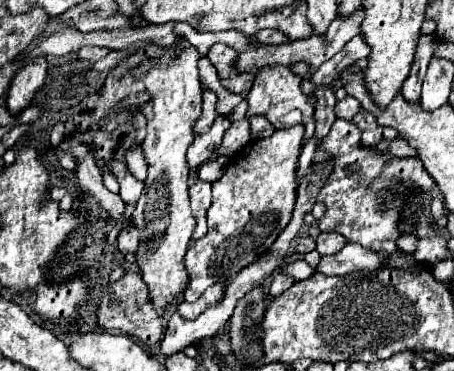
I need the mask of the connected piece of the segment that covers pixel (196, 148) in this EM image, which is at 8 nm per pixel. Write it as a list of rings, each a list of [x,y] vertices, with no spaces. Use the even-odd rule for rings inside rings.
[[[218,117],[216,125],[212,125],[212,129],[208,133],[196,137],[196,141],[186,151],[186,159],[188,159],[188,165],[192,169],[198,167],[200,163],[204,163],[212,155],[212,151],[220,145],[222,135],[224,135],[230,125],[231,122],[227,117]]]

